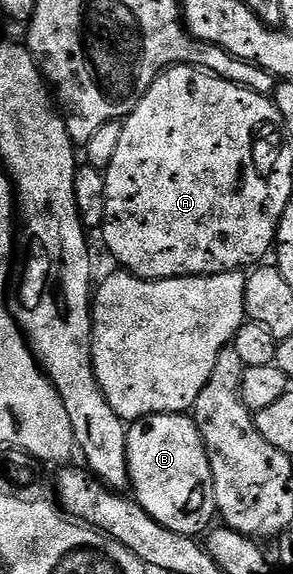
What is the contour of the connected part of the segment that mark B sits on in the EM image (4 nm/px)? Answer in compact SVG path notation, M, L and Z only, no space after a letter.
M188 413L152 414L132 423L128 432L127 464L132 497L163 528L190 536L204 535L214 525L213 518L215 522L218 517L217 501L207 448L192 417Z

